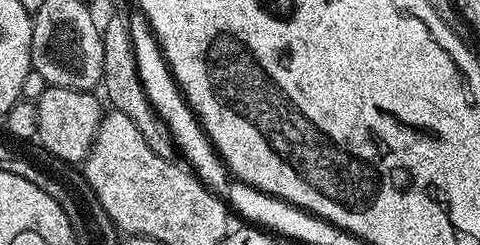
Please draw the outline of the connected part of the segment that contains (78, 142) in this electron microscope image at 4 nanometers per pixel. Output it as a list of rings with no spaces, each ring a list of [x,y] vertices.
[[[47,86],[42,95],[36,100],[38,109],[38,134],[37,142],[42,142],[42,147],[50,155],[55,155],[58,159],[63,159],[66,163],[81,164],[89,153],[94,138],[98,135],[98,127],[102,123],[104,114],[104,103],[101,98],[97,99],[97,94],[88,91],[73,91],[63,87]]]

